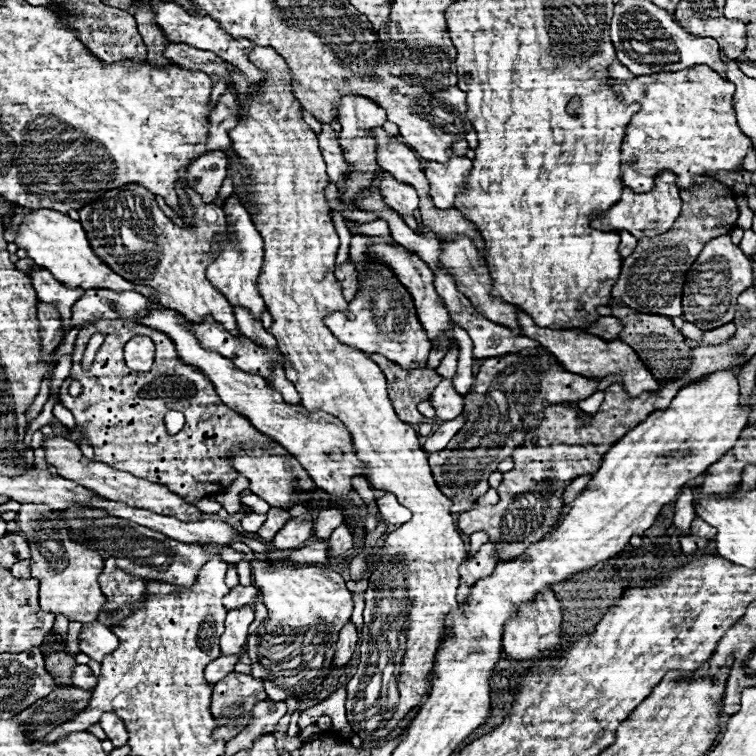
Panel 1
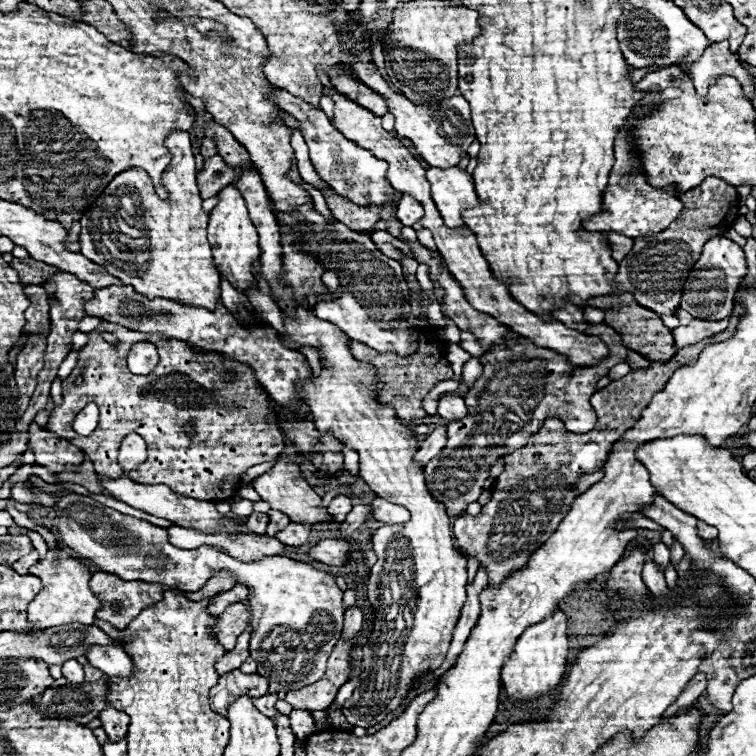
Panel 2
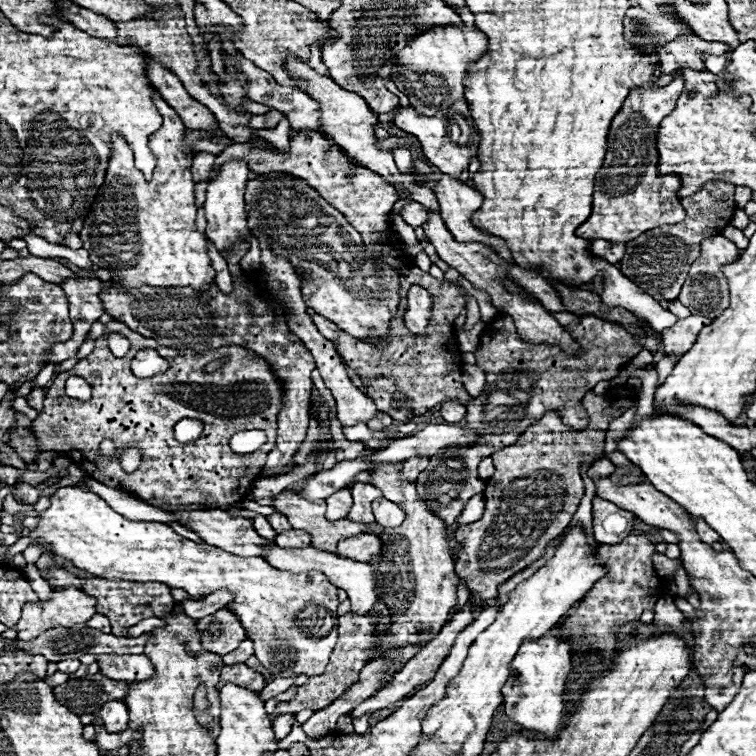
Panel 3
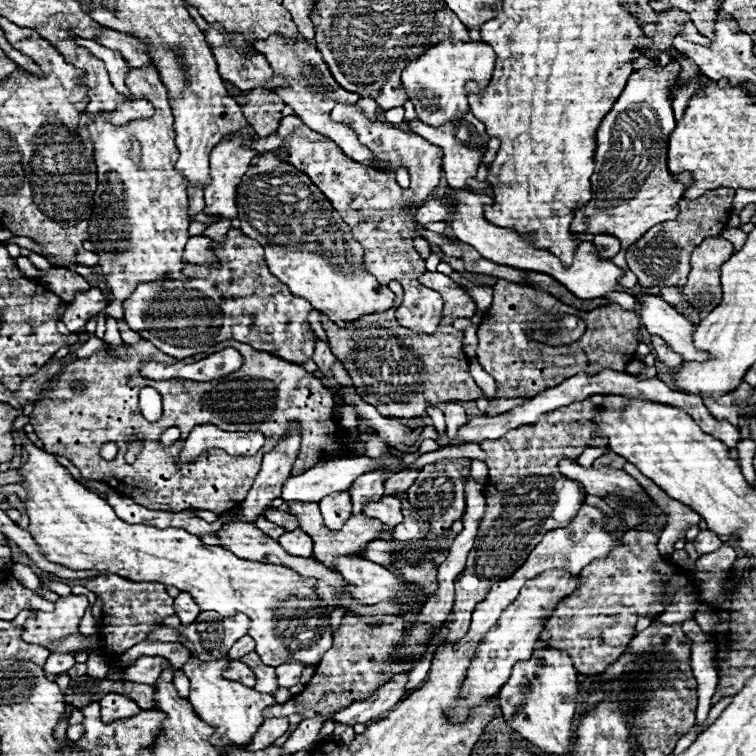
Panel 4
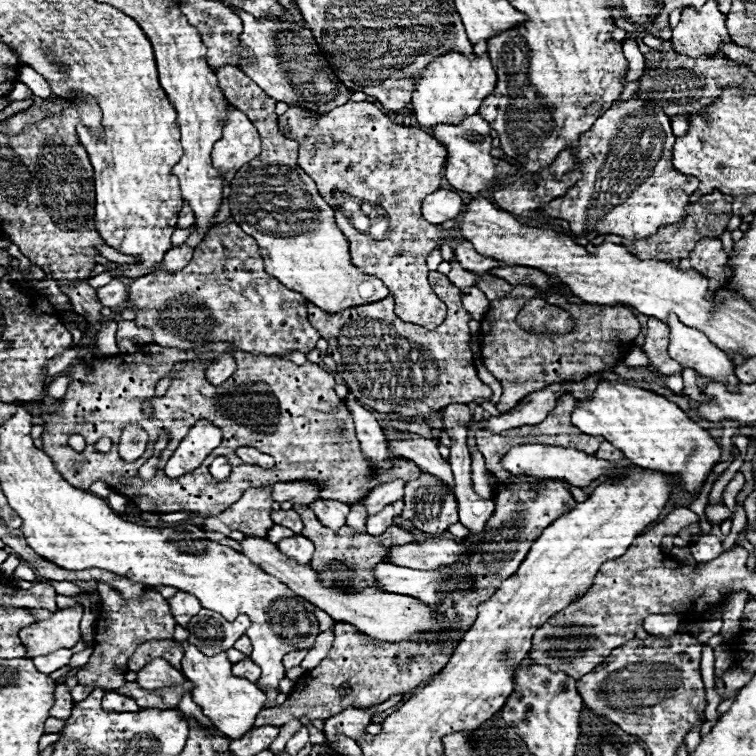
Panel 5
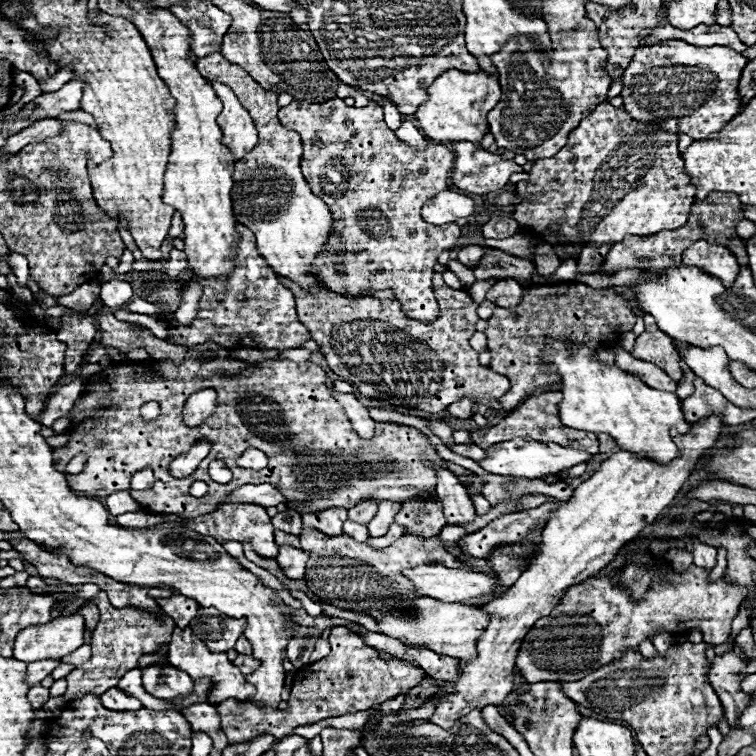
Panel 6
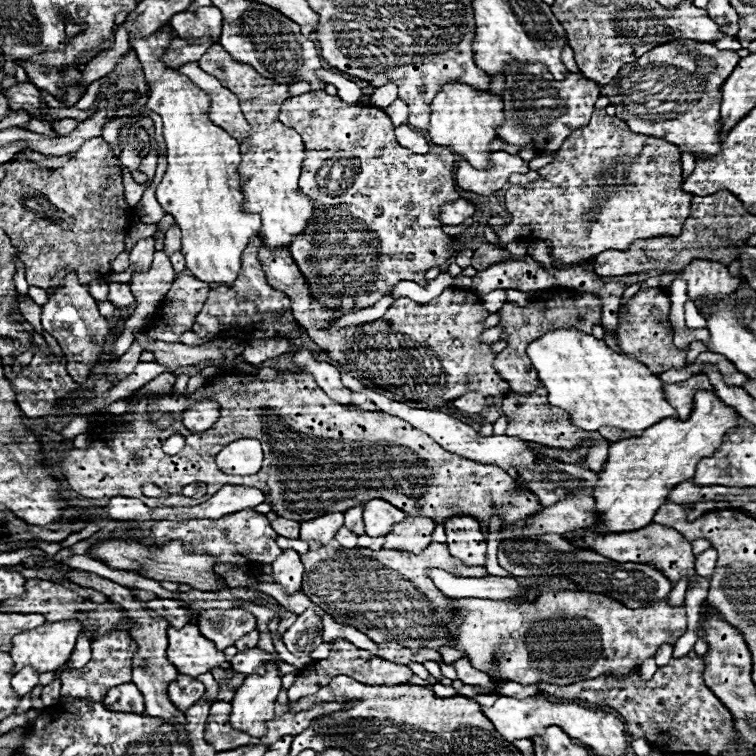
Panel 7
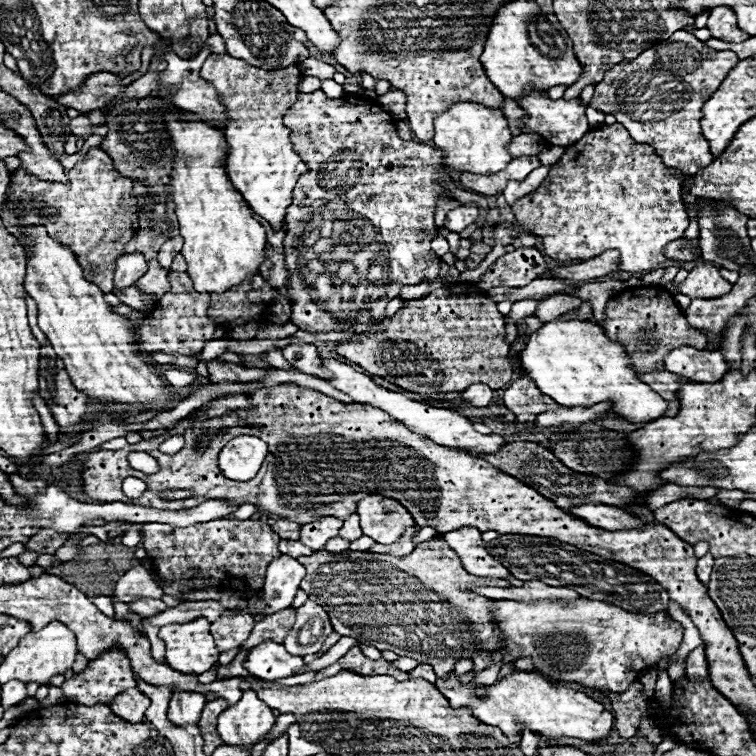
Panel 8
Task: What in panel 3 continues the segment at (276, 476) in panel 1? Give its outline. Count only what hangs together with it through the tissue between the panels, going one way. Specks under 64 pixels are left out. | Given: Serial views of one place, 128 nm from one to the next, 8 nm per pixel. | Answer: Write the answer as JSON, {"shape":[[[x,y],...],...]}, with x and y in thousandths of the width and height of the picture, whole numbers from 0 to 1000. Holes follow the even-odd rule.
{"shape":[[[376,648],[373,653],[360,656],[357,669],[376,680],[386,698],[405,701],[413,709],[413,722],[421,728],[442,730],[452,712],[481,706],[481,693],[476,690],[460,690],[458,685],[444,690],[431,688],[431,664],[407,664],[405,659],[397,659],[392,648]]]}

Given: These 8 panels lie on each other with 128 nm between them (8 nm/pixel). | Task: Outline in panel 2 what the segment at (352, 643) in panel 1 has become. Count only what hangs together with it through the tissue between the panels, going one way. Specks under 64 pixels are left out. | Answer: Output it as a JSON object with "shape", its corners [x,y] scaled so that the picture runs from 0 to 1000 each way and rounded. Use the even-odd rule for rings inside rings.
{"shape":[[[460,804],[458,810],[455,810],[455,836],[452,836],[452,844],[468,844],[471,839],[474,839],[474,833],[476,833],[476,828],[479,828],[479,810],[476,810],[476,804]]]}

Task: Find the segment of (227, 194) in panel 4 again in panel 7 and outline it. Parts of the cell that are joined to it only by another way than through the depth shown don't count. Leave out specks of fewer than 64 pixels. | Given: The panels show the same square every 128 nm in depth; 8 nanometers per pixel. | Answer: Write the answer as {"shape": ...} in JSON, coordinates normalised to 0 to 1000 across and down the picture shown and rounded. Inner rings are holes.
{"shape":[[[259,82],[238,87],[238,98],[246,98],[259,114],[265,114],[278,127],[278,132],[280,132],[278,159],[286,167],[296,169],[315,188],[323,188],[323,183],[328,183],[328,177],[333,177],[331,175],[333,169],[328,167],[317,140],[315,140],[315,130],[304,119],[299,119],[288,103],[265,93],[265,87]]]}

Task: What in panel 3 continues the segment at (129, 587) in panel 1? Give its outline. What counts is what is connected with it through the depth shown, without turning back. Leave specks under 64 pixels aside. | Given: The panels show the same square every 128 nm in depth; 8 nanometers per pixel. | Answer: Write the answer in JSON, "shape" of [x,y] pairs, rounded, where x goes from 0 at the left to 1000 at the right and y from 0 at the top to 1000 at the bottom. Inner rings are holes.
{"shape":[[[116,765],[111,770],[111,783],[130,794],[130,812],[146,817],[148,839],[169,841],[169,831],[183,825],[190,817],[214,817],[217,812],[230,807],[230,791],[225,788],[225,778],[212,770],[159,770],[159,767],[138,767],[138,765]]]}

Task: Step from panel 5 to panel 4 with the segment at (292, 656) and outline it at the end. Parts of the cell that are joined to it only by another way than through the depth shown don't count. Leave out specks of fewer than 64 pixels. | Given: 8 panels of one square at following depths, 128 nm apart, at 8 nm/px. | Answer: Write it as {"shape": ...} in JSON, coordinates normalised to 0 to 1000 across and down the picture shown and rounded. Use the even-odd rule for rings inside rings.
{"shape":[[[381,876],[381,878],[373,878],[365,884],[365,897],[368,897],[368,910],[384,910],[389,905],[394,905],[394,897],[399,892],[402,881],[399,878],[392,878],[392,876]]]}

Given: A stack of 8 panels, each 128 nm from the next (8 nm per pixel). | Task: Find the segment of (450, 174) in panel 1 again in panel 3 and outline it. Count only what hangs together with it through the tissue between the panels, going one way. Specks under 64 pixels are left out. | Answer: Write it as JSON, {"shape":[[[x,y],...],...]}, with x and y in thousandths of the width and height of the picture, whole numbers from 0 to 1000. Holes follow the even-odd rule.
{"shape":[[[579,230],[574,257],[579,262],[585,288],[606,320],[648,323],[648,325],[653,325],[653,333],[661,341],[677,347],[675,333],[667,325],[667,317],[648,312],[648,310],[640,310],[638,304],[627,302],[622,294],[624,283],[638,272],[638,257],[635,254],[616,246],[606,235],[595,235],[593,230]]]}

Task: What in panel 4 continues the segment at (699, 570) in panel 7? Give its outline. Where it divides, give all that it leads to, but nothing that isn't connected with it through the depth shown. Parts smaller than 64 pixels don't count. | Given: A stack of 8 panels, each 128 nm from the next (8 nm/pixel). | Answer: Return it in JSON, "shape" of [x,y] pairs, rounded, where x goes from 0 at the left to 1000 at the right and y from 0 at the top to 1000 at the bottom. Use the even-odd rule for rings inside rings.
{"shape":[[[926,701],[926,706],[918,714],[918,722],[921,722],[921,730],[929,735],[929,733],[939,733],[939,730],[950,728],[955,722],[955,714],[947,706],[942,706],[939,701]]]}

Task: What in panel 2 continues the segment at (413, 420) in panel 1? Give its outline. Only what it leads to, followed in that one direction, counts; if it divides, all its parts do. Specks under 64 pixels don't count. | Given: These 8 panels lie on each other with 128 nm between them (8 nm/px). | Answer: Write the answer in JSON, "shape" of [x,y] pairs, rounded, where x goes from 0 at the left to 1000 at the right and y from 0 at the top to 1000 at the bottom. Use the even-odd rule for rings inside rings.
{"shape":[[[556,437],[556,460],[550,468],[540,471],[540,474],[529,474],[526,468],[503,468],[476,452],[463,452],[463,463],[468,468],[468,474],[481,476],[492,484],[497,484],[497,492],[503,497],[503,503],[511,508],[511,513],[503,521],[503,532],[508,534],[519,534],[524,540],[524,550],[534,558],[545,558],[545,556],[556,556],[563,550],[563,545],[558,542],[558,529],[561,524],[585,503],[598,500],[598,487],[590,476],[590,466],[582,463],[582,455],[574,450],[574,439],[563,439]]]}

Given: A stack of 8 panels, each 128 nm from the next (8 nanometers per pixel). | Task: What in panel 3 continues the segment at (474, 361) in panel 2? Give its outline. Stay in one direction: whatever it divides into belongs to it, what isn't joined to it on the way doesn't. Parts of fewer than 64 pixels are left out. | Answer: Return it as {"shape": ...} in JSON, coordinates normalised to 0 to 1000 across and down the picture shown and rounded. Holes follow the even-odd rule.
{"shape":[[[614,481],[611,495],[614,495],[614,513],[624,526],[632,526],[643,509],[642,492],[632,483]]]}

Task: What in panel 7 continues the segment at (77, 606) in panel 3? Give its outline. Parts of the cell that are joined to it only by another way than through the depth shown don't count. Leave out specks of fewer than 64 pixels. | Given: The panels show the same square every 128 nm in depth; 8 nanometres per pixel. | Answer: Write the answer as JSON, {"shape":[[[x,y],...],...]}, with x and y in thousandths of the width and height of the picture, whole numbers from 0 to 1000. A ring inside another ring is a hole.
{"shape":[[[61,823],[58,828],[48,831],[48,833],[21,839],[21,844],[16,844],[16,860],[13,860],[13,868],[21,878],[19,886],[24,889],[34,881],[45,881],[50,889],[77,886],[79,881],[85,881],[93,873],[93,865],[98,860],[98,852],[101,852],[106,836],[108,836],[106,823]]]}

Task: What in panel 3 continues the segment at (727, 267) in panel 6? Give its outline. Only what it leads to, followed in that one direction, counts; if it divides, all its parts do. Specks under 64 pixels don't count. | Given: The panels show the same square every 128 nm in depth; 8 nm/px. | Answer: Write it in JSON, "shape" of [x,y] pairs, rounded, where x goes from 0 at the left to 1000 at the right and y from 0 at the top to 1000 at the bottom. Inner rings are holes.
{"shape":[[[958,312],[934,315],[929,320],[926,341],[915,349],[913,362],[910,362],[910,368],[907,368],[905,378],[902,378],[902,386],[897,392],[897,399],[902,399],[905,405],[910,405],[915,415],[926,415],[926,418],[934,418],[934,421],[950,421],[963,407],[963,399],[966,399],[963,370],[958,368],[955,354],[963,347],[974,347],[974,341],[979,341],[979,331],[974,328],[971,320],[960,317]]]}

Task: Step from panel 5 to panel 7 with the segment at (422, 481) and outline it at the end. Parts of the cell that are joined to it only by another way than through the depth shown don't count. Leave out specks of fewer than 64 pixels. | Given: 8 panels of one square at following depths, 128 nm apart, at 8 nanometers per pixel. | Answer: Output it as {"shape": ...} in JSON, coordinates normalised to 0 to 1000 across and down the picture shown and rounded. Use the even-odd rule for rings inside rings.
{"shape":[[[537,683],[534,690],[524,693],[516,706],[511,709],[508,725],[519,728],[537,728],[537,730],[556,730],[561,722],[566,722],[569,709],[577,698],[577,690],[571,685],[556,685],[556,683]]]}

